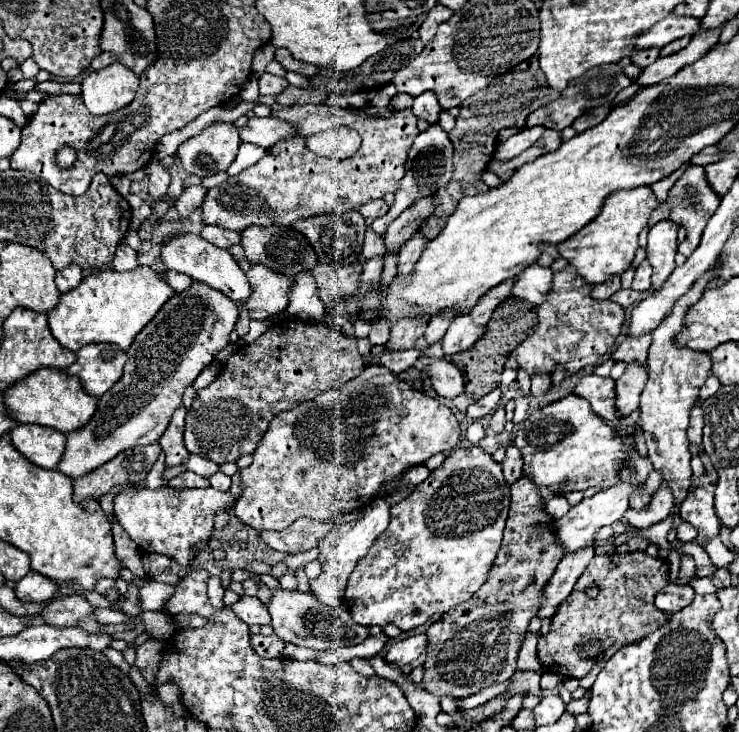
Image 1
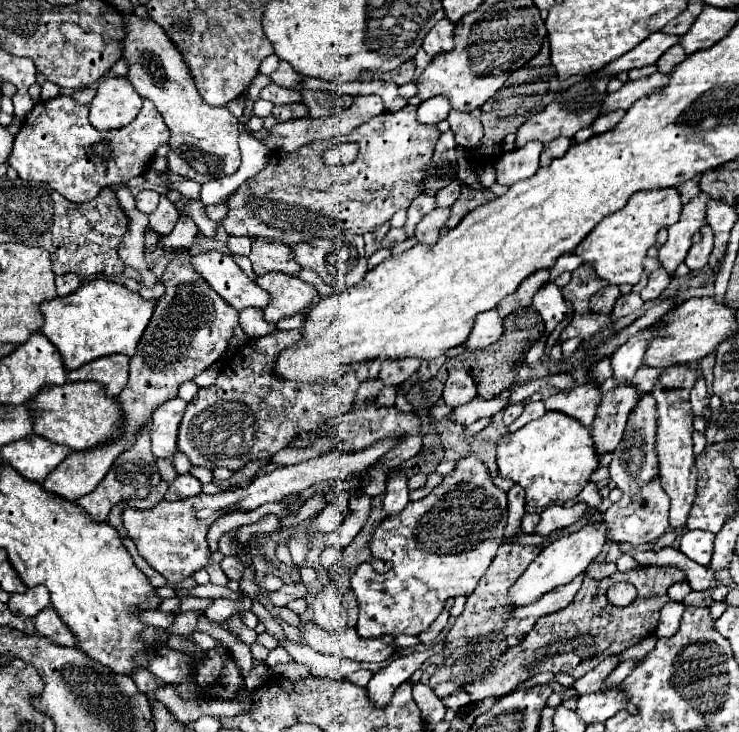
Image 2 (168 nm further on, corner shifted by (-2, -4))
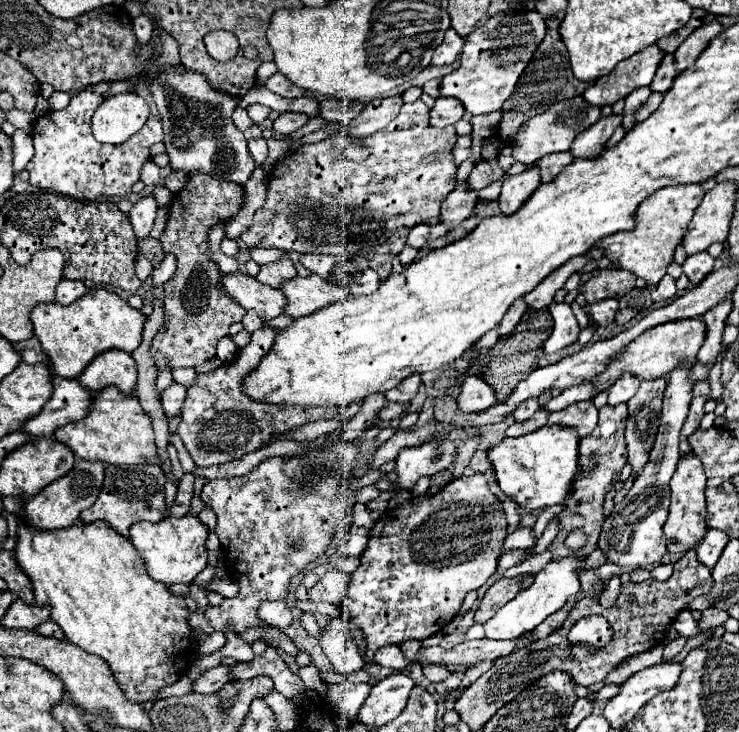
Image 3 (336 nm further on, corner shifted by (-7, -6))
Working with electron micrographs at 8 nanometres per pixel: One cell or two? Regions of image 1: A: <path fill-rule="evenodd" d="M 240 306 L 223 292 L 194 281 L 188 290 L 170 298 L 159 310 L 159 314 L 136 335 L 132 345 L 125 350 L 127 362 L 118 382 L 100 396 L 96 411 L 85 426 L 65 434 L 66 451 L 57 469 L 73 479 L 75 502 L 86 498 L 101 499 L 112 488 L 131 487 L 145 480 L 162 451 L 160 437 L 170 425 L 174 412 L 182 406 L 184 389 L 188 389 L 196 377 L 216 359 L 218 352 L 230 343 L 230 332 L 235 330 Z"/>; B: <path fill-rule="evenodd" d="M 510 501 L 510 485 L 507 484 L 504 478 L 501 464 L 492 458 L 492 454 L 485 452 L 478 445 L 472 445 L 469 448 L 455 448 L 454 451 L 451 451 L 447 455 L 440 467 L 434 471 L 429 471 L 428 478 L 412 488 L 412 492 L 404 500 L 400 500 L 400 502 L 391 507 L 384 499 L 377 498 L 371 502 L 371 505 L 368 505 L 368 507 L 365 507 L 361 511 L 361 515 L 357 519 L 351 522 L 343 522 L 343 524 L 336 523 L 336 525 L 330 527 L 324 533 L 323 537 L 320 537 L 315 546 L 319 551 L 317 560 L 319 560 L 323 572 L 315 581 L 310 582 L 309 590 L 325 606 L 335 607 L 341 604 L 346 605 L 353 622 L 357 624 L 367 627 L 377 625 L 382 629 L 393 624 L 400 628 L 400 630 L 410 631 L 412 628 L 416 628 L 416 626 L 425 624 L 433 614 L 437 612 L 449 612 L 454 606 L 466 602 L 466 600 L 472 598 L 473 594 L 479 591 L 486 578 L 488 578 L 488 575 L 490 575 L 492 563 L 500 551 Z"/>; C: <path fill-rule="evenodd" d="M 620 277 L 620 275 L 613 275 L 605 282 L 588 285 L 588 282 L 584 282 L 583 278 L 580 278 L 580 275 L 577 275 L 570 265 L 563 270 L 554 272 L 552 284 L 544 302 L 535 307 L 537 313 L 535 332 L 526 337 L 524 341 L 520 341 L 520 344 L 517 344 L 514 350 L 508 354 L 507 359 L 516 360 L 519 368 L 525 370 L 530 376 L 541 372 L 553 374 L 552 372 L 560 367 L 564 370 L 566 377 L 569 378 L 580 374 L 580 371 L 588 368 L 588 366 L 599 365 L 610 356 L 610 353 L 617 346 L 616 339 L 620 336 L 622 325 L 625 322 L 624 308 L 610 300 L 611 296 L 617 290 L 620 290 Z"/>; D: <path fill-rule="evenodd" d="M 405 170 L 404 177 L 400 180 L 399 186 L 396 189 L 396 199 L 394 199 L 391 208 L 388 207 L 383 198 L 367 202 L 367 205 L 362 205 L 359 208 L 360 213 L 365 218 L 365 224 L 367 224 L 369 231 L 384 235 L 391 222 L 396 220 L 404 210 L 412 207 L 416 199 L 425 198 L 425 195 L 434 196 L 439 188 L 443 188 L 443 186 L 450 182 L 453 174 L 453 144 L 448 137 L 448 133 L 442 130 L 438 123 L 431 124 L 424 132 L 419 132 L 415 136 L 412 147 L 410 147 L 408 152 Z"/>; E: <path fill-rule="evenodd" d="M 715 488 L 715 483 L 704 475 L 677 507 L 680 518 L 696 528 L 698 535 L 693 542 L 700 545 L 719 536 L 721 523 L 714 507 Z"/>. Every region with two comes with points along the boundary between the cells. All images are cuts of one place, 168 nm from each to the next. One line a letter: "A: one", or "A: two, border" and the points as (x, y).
A: two, border (158, 443), (138, 444), (123, 449), (106, 463), (98, 465), (73, 479)
B: two, border (391, 507), (387, 528), (373, 542), (349, 574), (343, 591), (342, 603)
C: two, border (593, 285), (590, 290), (590, 294), (593, 297), (596, 299), (609, 299)
D: two, border (389, 208), (382, 216), (375, 218), (367, 225)
E: one

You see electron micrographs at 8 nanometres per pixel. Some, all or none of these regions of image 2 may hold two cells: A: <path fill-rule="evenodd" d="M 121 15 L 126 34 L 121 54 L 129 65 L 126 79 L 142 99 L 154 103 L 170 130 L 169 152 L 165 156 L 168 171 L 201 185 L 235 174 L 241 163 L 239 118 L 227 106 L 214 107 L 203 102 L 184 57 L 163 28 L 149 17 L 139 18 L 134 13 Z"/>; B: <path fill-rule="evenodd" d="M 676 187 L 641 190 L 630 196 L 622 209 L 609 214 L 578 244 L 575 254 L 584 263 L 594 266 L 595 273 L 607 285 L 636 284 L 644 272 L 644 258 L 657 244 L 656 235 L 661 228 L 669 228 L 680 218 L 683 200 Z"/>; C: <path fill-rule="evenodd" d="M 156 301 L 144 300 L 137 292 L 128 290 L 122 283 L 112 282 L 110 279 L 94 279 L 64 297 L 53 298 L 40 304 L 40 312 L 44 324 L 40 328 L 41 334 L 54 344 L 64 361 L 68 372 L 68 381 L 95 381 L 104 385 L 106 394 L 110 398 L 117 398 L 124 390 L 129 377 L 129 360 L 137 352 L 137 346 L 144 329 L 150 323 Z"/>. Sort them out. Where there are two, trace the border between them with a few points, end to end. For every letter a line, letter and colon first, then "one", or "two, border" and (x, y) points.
A: one
B: one
C: two, border (129, 357), (119, 352), (110, 353), (96, 357), (68, 372)

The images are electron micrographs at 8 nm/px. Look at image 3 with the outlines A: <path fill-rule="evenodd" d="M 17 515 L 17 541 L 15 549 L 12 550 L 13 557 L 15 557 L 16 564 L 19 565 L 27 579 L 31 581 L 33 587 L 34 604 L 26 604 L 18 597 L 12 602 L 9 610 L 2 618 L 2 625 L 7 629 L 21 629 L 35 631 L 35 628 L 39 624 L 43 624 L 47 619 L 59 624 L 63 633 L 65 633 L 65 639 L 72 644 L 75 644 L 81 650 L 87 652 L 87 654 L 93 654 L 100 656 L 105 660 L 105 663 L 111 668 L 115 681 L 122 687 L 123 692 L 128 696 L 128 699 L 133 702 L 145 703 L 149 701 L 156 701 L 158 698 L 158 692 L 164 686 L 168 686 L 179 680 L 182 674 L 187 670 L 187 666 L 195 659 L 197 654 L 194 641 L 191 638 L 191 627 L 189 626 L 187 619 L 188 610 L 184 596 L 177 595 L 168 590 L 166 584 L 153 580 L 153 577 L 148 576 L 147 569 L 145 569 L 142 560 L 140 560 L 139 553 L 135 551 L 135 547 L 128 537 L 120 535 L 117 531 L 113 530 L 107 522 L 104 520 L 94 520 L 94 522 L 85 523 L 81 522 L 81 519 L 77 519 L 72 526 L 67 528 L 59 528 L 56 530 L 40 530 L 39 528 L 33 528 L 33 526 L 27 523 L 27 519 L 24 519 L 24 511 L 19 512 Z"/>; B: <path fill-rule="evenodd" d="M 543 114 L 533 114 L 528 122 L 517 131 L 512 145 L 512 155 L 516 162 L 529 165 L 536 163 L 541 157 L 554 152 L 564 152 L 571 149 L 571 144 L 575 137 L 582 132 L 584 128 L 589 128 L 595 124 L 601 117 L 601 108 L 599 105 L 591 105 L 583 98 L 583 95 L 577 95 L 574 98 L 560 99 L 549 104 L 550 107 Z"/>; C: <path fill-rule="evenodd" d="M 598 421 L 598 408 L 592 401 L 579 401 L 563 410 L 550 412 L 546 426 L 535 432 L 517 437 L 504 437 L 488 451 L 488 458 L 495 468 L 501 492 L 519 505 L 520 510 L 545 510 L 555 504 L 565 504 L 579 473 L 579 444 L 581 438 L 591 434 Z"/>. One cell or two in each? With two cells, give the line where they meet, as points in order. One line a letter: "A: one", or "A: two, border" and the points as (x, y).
A: two, border (34, 603), (39, 605), (47, 603), (50, 606), (50, 618)
B: one
C: two, border (547, 425), (552, 423), (570, 425), (581, 437)

